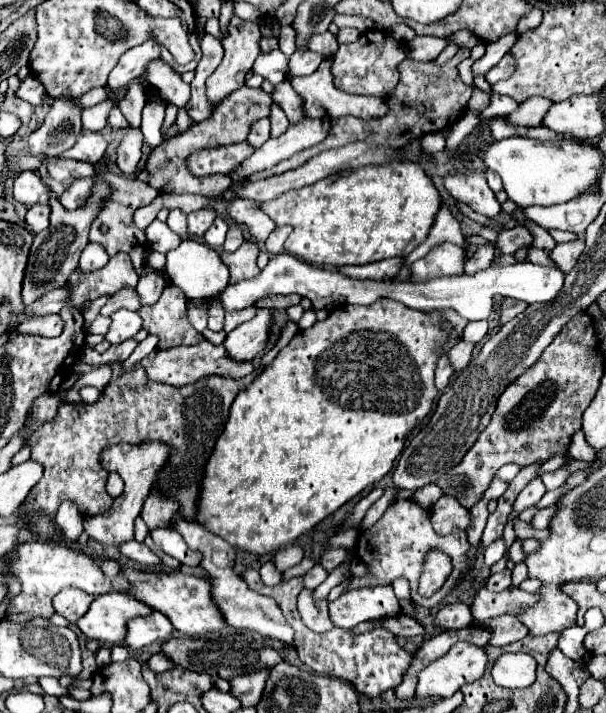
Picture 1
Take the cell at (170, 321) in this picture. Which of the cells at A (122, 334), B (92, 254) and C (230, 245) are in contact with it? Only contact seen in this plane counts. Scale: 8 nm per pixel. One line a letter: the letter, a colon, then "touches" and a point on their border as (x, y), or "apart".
A: touches (141, 319)
B: apart
C: apart

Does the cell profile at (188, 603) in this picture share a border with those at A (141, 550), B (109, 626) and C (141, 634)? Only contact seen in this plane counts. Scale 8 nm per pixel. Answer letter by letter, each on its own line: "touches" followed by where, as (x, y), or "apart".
A: touches (151, 568)
B: touches (138, 600)
C: touches (166, 617)

